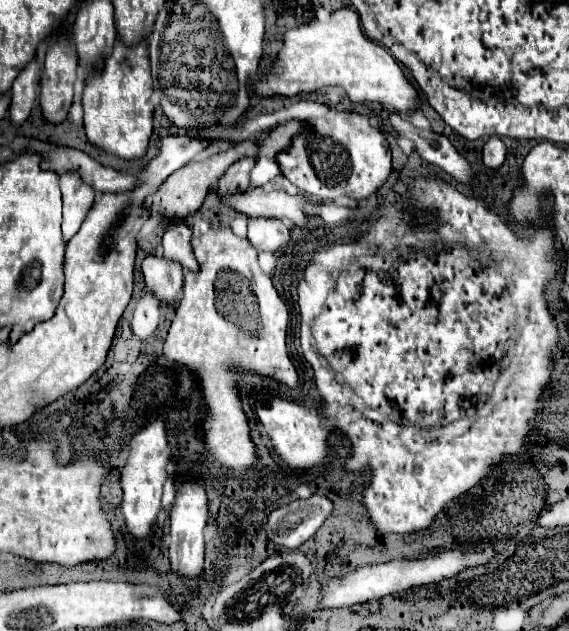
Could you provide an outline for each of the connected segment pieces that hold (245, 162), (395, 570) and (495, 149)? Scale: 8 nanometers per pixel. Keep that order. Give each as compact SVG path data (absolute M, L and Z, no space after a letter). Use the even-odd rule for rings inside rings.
M241 158L241 160L233 162L227 168L227 172L221 176L217 194L225 196L225 194L231 194L231 192L237 192L237 190L245 190L249 186L249 172L255 166L255 162L257 160L249 160L249 158Z
M489 546L483 550L471 550L471 552L445 550L445 552L425 556L425 558L417 558L417 560L405 560L403 558L403 560L391 560L385 564L367 564L367 566L355 568L349 574L323 580L321 582L321 596L317 600L317 608L345 608L345 606L353 606L353 604L373 602L373 600L385 598L389 594L409 590L413 586L437 584L437 582L443 582L447 578L453 578L453 576L457 576L469 568L489 564L497 554L499 552L493 546Z
M491 138L483 146L483 164L497 170L503 166L507 156L507 148L499 138Z

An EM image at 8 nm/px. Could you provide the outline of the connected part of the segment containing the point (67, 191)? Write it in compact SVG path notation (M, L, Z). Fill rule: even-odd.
M77 172L61 174L61 192L63 192L63 238L65 242L79 230L83 224L97 192L85 184Z

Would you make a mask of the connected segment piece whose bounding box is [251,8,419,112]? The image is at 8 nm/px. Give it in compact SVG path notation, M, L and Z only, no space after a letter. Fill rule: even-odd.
M339 8L327 22L309 22L299 28L291 28L283 34L283 48L277 54L275 64L263 80L253 82L255 96L297 96L303 92L315 92L323 86L341 86L353 102L379 102L385 108L407 112L419 106L417 90L405 78L397 60L377 42L369 40L361 26L359 14L349 8Z

